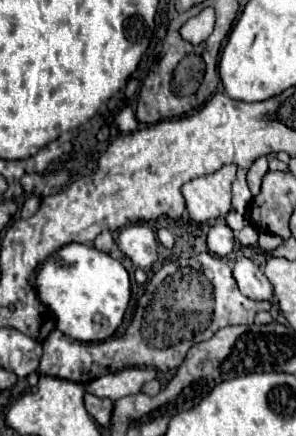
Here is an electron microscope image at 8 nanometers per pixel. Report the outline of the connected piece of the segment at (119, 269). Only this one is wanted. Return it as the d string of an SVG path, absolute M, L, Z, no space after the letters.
M68 243L54 251L44 263L40 273L36 275L36 291L38 299L50 307L50 311L56 317L56 327L76 339L76 341L104 341L114 335L114 331L120 327L122 317L126 313L128 301L130 301L130 277L124 265L110 257L104 251L98 251L94 245L82 245L82 243Z

